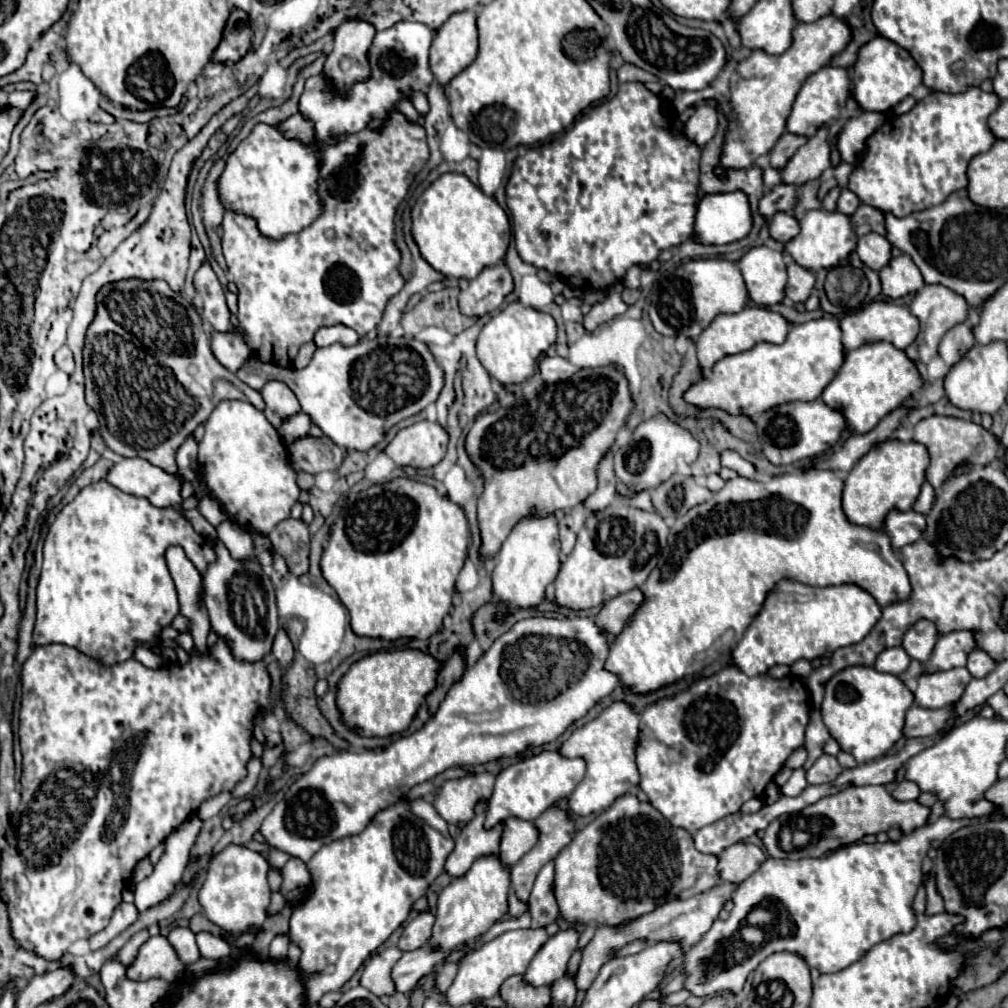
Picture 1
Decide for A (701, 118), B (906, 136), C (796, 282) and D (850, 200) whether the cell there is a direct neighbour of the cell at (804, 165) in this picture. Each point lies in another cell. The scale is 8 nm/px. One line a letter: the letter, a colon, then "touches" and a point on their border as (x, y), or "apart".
A: apart
B: apart
C: apart
D: apart

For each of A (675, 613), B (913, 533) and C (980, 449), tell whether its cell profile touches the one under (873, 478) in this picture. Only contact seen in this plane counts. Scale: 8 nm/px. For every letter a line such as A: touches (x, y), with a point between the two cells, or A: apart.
A: touches (846, 516)
B: touches (893, 510)
C: touches (927, 455)

